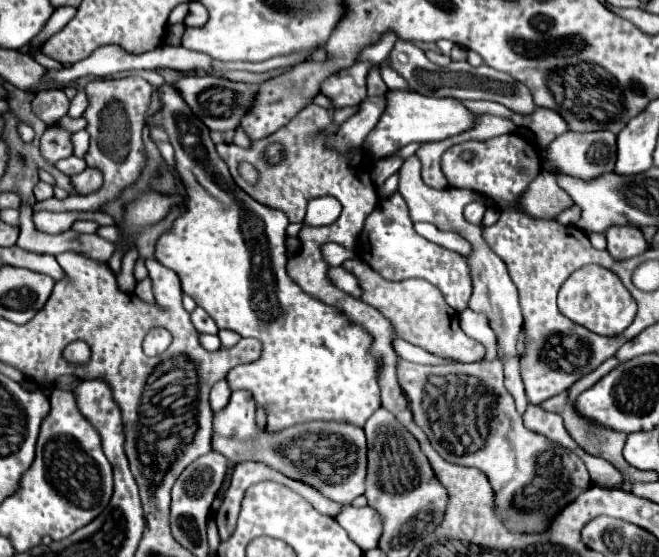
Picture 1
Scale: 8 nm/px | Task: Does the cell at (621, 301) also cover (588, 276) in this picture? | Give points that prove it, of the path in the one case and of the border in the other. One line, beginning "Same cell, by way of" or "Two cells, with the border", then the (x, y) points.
Same cell, by way of (608, 306)

